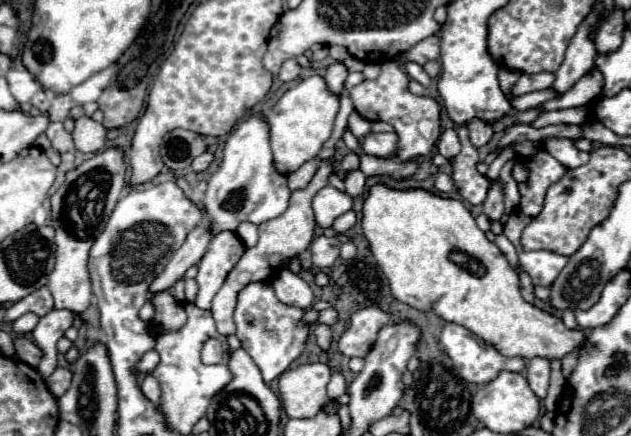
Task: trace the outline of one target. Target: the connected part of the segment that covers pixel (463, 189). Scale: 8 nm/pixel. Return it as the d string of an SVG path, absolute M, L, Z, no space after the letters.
M456 126L460 144L462 144L462 152L452 160L452 180L456 184L456 188L460 190L462 198L466 198L470 204L482 204L486 194L488 194L488 186L490 180L482 174L476 172L476 162L478 162L478 152L476 148L470 144L468 140L468 128L466 126Z

